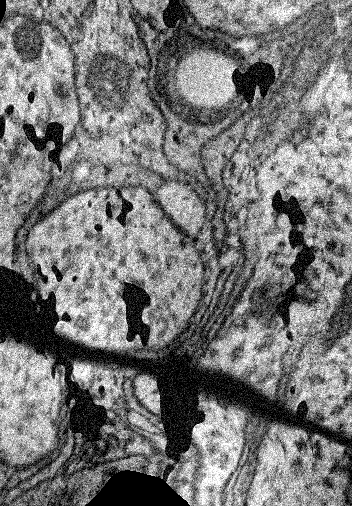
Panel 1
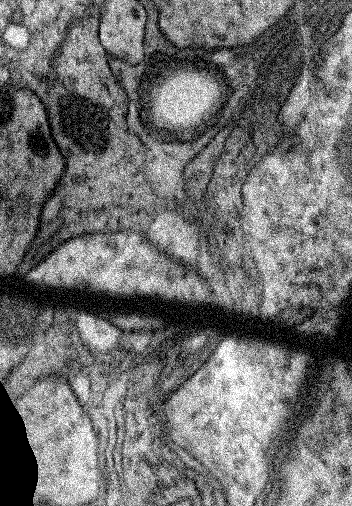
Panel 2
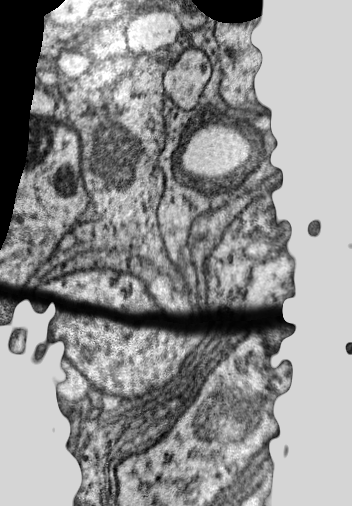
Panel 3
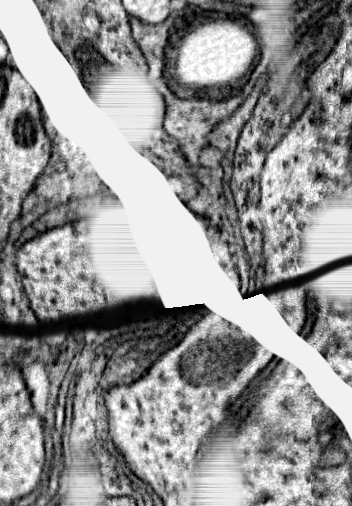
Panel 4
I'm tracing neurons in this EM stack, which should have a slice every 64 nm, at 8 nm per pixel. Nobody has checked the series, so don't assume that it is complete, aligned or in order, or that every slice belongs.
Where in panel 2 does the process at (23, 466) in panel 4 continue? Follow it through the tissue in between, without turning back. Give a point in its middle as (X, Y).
(56, 439)

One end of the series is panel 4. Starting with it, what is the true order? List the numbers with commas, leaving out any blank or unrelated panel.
4, 3, 2, 1

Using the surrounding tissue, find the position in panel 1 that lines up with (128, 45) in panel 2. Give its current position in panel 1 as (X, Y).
(155, 11)

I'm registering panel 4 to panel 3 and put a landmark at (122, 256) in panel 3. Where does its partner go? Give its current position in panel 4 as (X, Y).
(95, 200)

